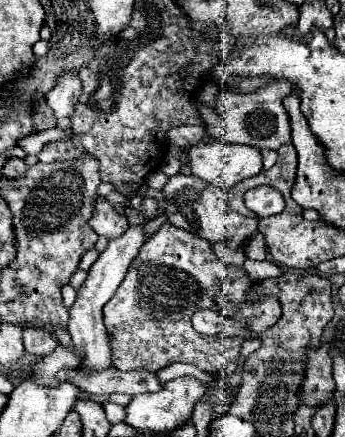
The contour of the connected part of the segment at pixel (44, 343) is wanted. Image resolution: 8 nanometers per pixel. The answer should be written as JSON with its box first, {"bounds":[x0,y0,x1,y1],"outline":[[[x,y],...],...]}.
{"bounds":[22,328,58,356],"outline":[[[24,328],[22,334],[24,334],[24,348],[28,354],[46,356],[46,354],[52,354],[54,348],[58,346],[58,340],[52,338],[52,334],[44,334],[44,330]]]}

